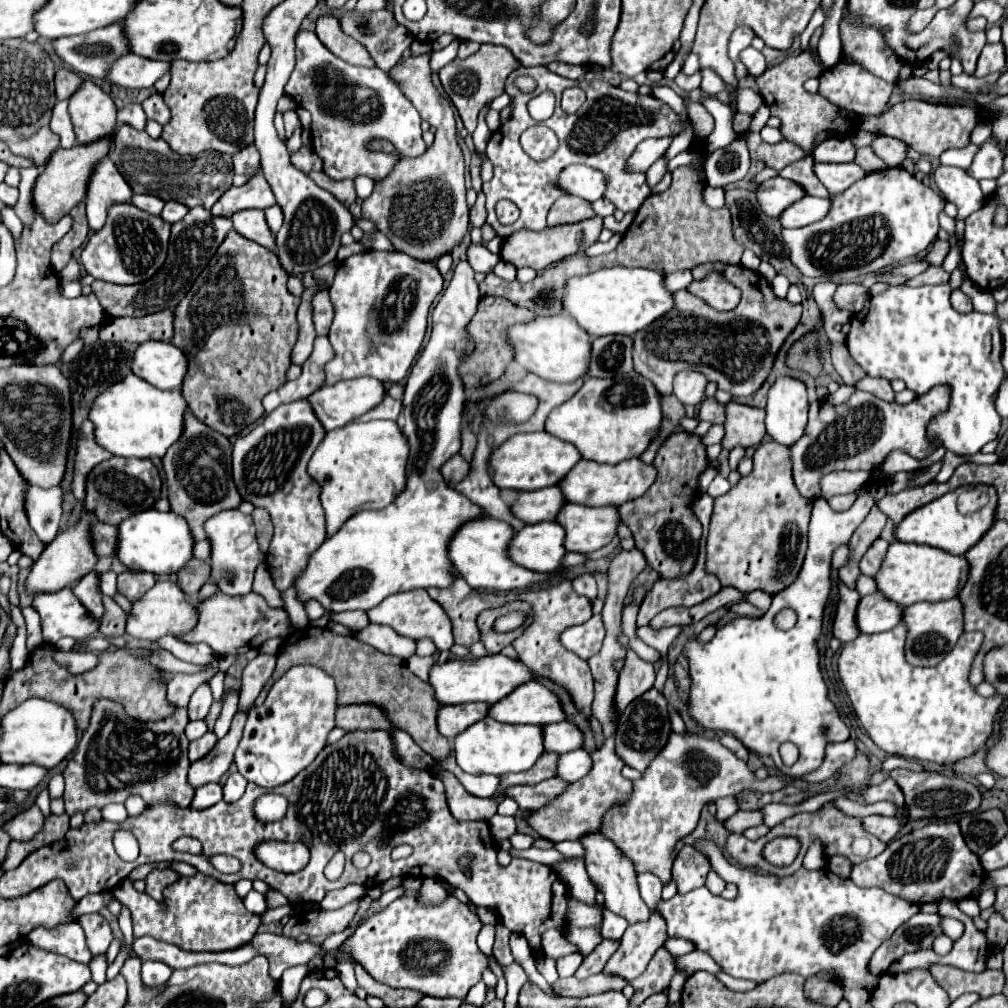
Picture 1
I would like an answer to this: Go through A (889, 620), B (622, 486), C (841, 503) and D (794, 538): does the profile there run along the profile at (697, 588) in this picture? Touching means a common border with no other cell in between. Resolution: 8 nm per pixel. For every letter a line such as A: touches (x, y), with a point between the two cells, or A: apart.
A: apart
B: apart
C: apart
D: touches (706, 561)

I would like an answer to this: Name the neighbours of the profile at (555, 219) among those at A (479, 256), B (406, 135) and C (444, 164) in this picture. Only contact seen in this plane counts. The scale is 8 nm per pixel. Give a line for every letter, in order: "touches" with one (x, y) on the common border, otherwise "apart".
A: apart
B: apart
C: apart

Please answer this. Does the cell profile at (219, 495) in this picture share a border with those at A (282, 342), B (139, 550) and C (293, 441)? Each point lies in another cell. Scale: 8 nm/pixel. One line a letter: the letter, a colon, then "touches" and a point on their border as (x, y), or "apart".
A: touches (207, 425)
B: touches (186, 522)
C: touches (232, 475)

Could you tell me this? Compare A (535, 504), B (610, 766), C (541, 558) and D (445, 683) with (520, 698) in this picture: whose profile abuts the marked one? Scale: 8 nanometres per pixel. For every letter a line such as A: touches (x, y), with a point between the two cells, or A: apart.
A: apart
B: apart
C: apart
D: touches (513, 690)

